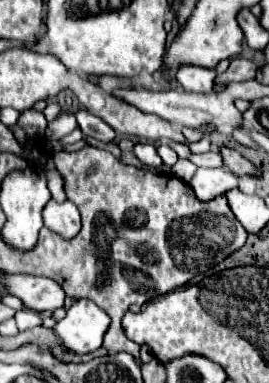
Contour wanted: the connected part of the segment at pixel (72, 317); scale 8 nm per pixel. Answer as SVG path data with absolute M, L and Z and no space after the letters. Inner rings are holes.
M80 299L52 329L66 353L84 355L96 351L102 345L102 337L108 325L110 317L96 303Z

